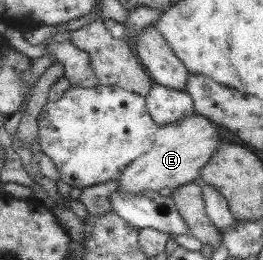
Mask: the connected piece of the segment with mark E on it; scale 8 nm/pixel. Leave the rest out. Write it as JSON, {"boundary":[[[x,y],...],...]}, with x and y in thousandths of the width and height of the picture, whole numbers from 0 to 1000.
{"boundary":[[[726,446],[658,477],[612,485],[589,515],[582,569],[529,612],[506,615],[452,677],[445,735],[529,746],[544,735],[597,735],[643,723],[650,735],[688,712],[760,688],[764,650],[802,619],[852,542],[833,523],[821,477],[779,446]]]}

